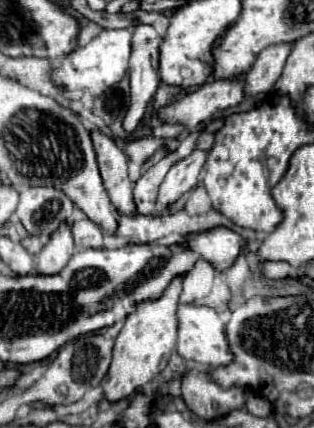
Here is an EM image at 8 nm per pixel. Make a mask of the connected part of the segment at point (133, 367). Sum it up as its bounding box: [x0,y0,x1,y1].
[100,278,184,402]

